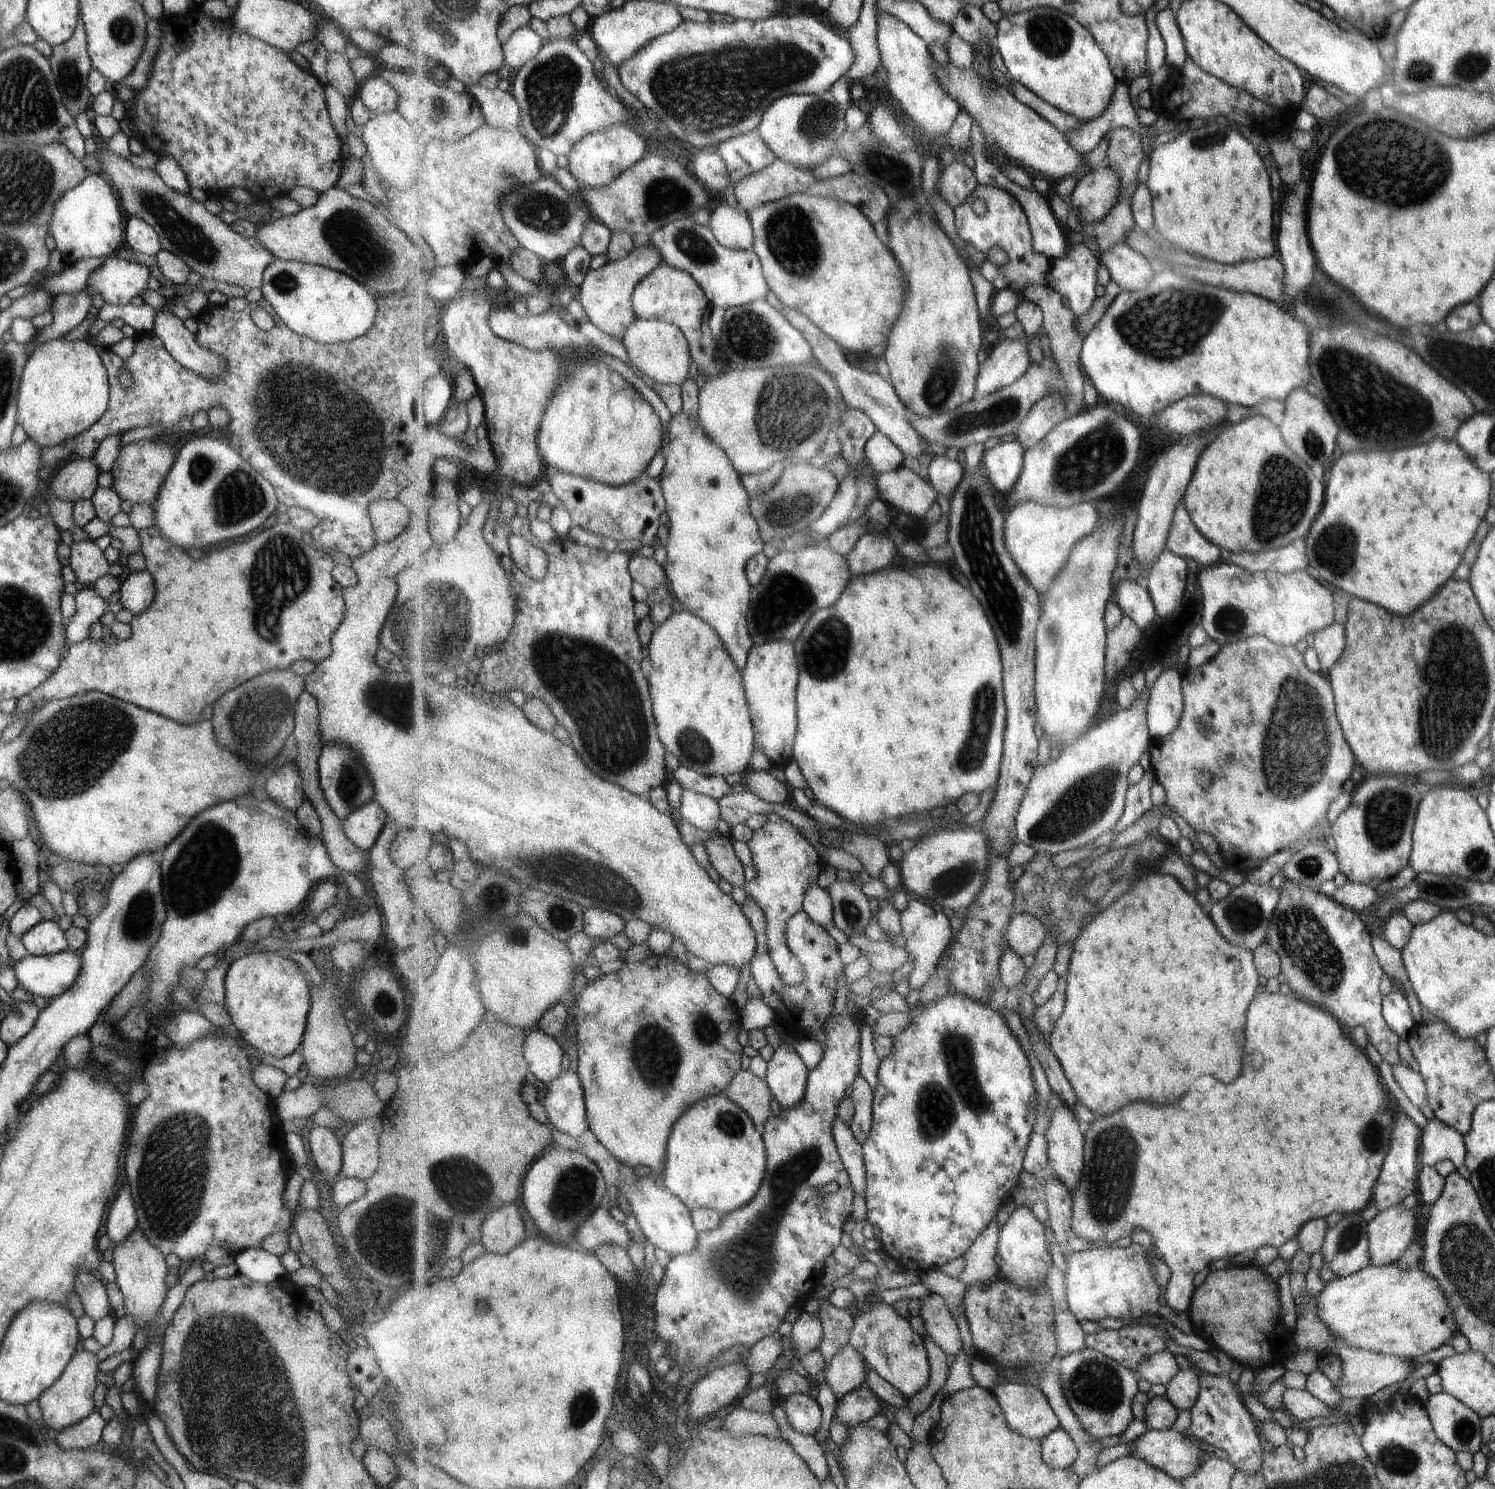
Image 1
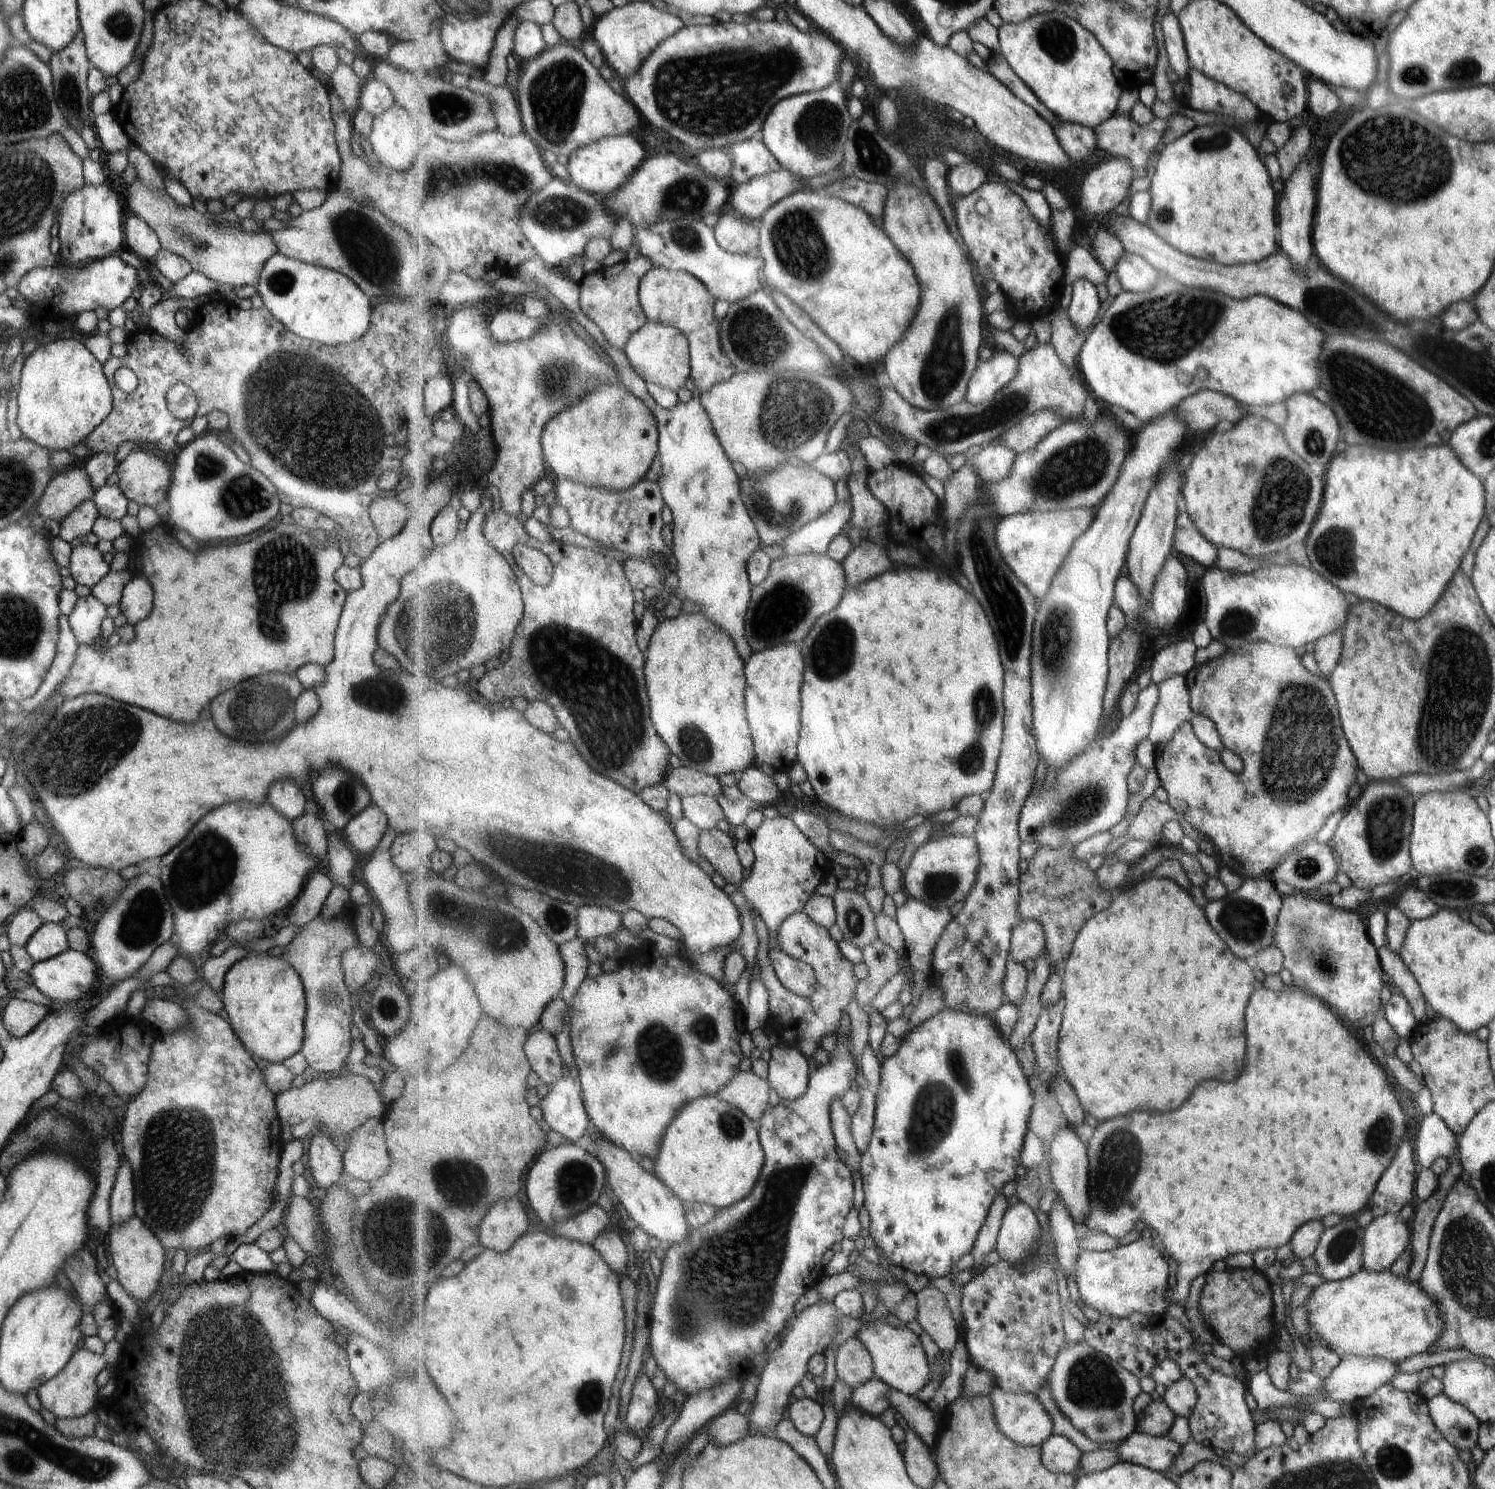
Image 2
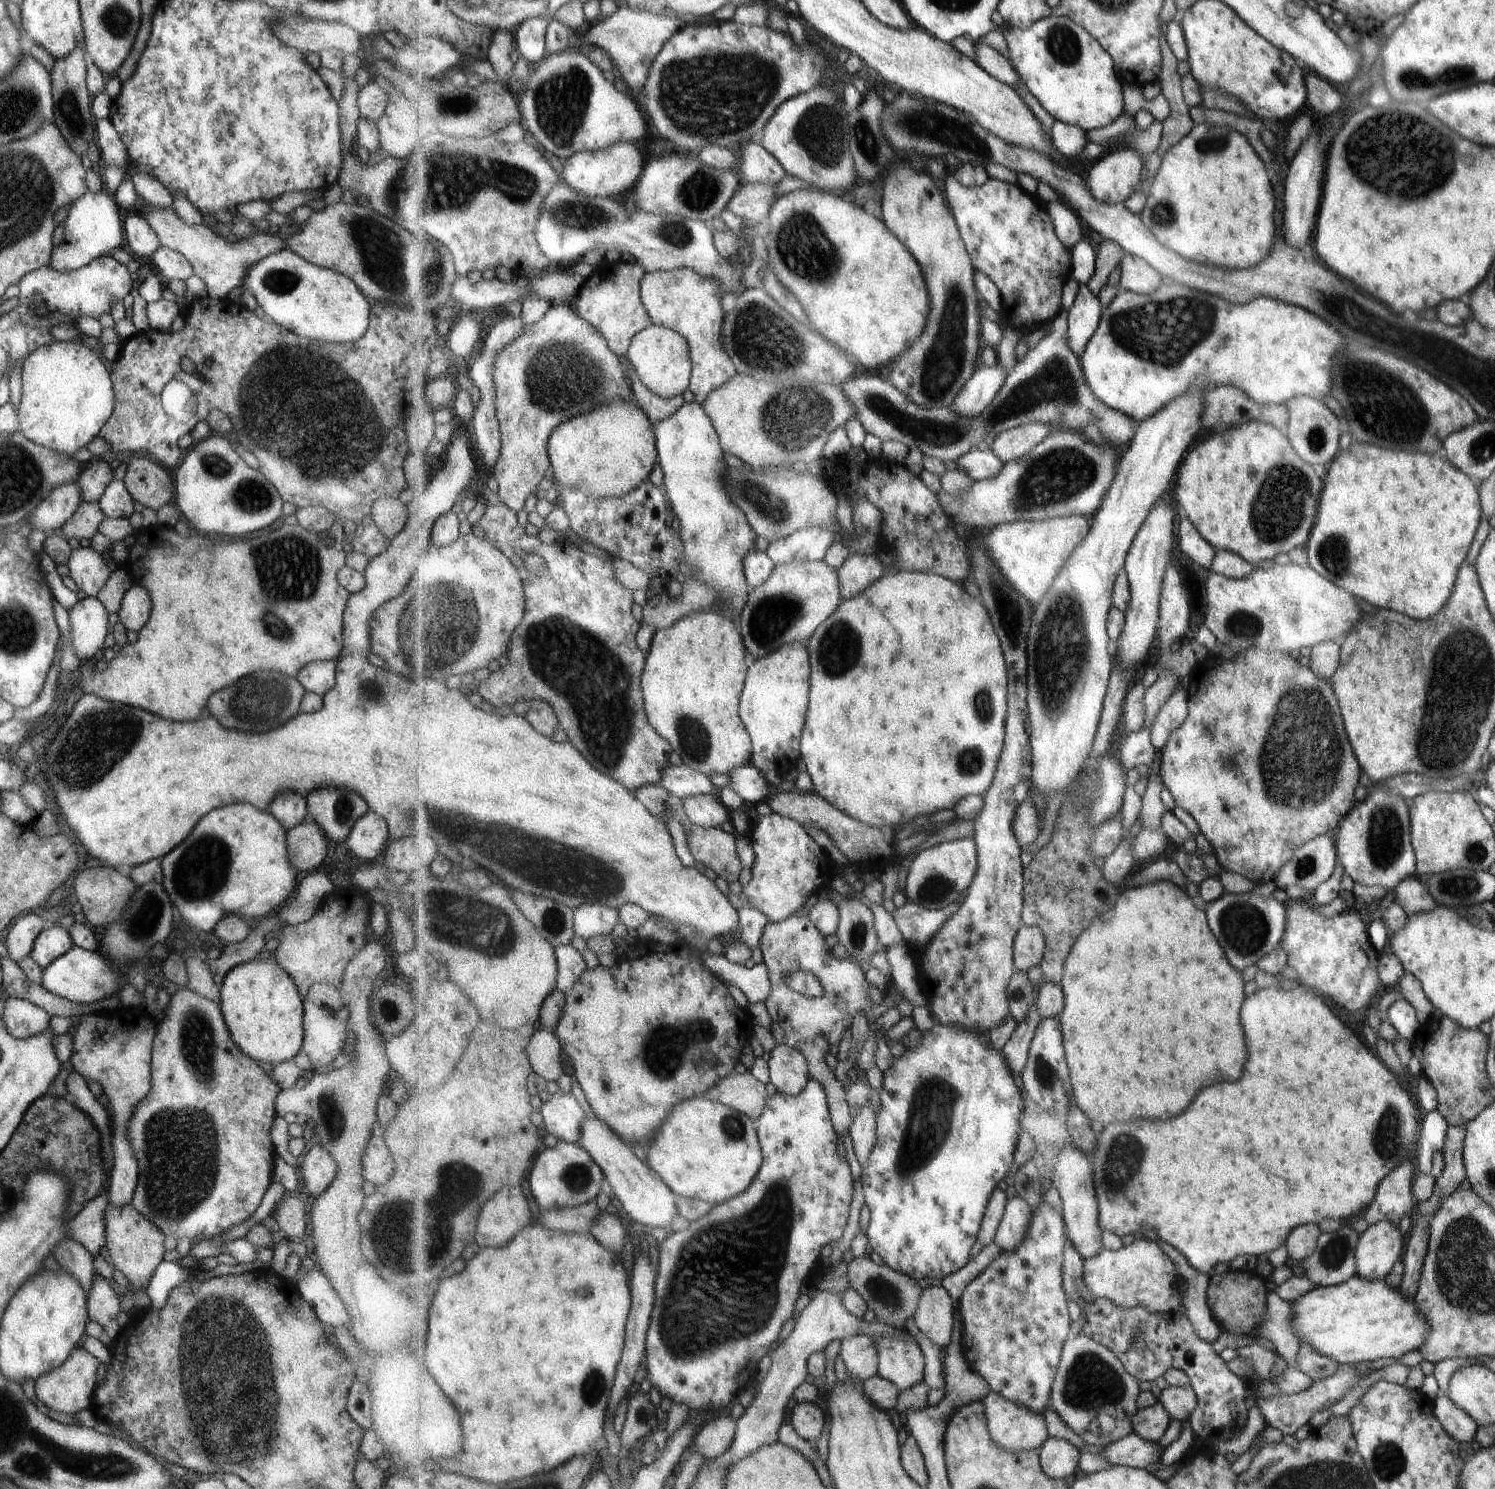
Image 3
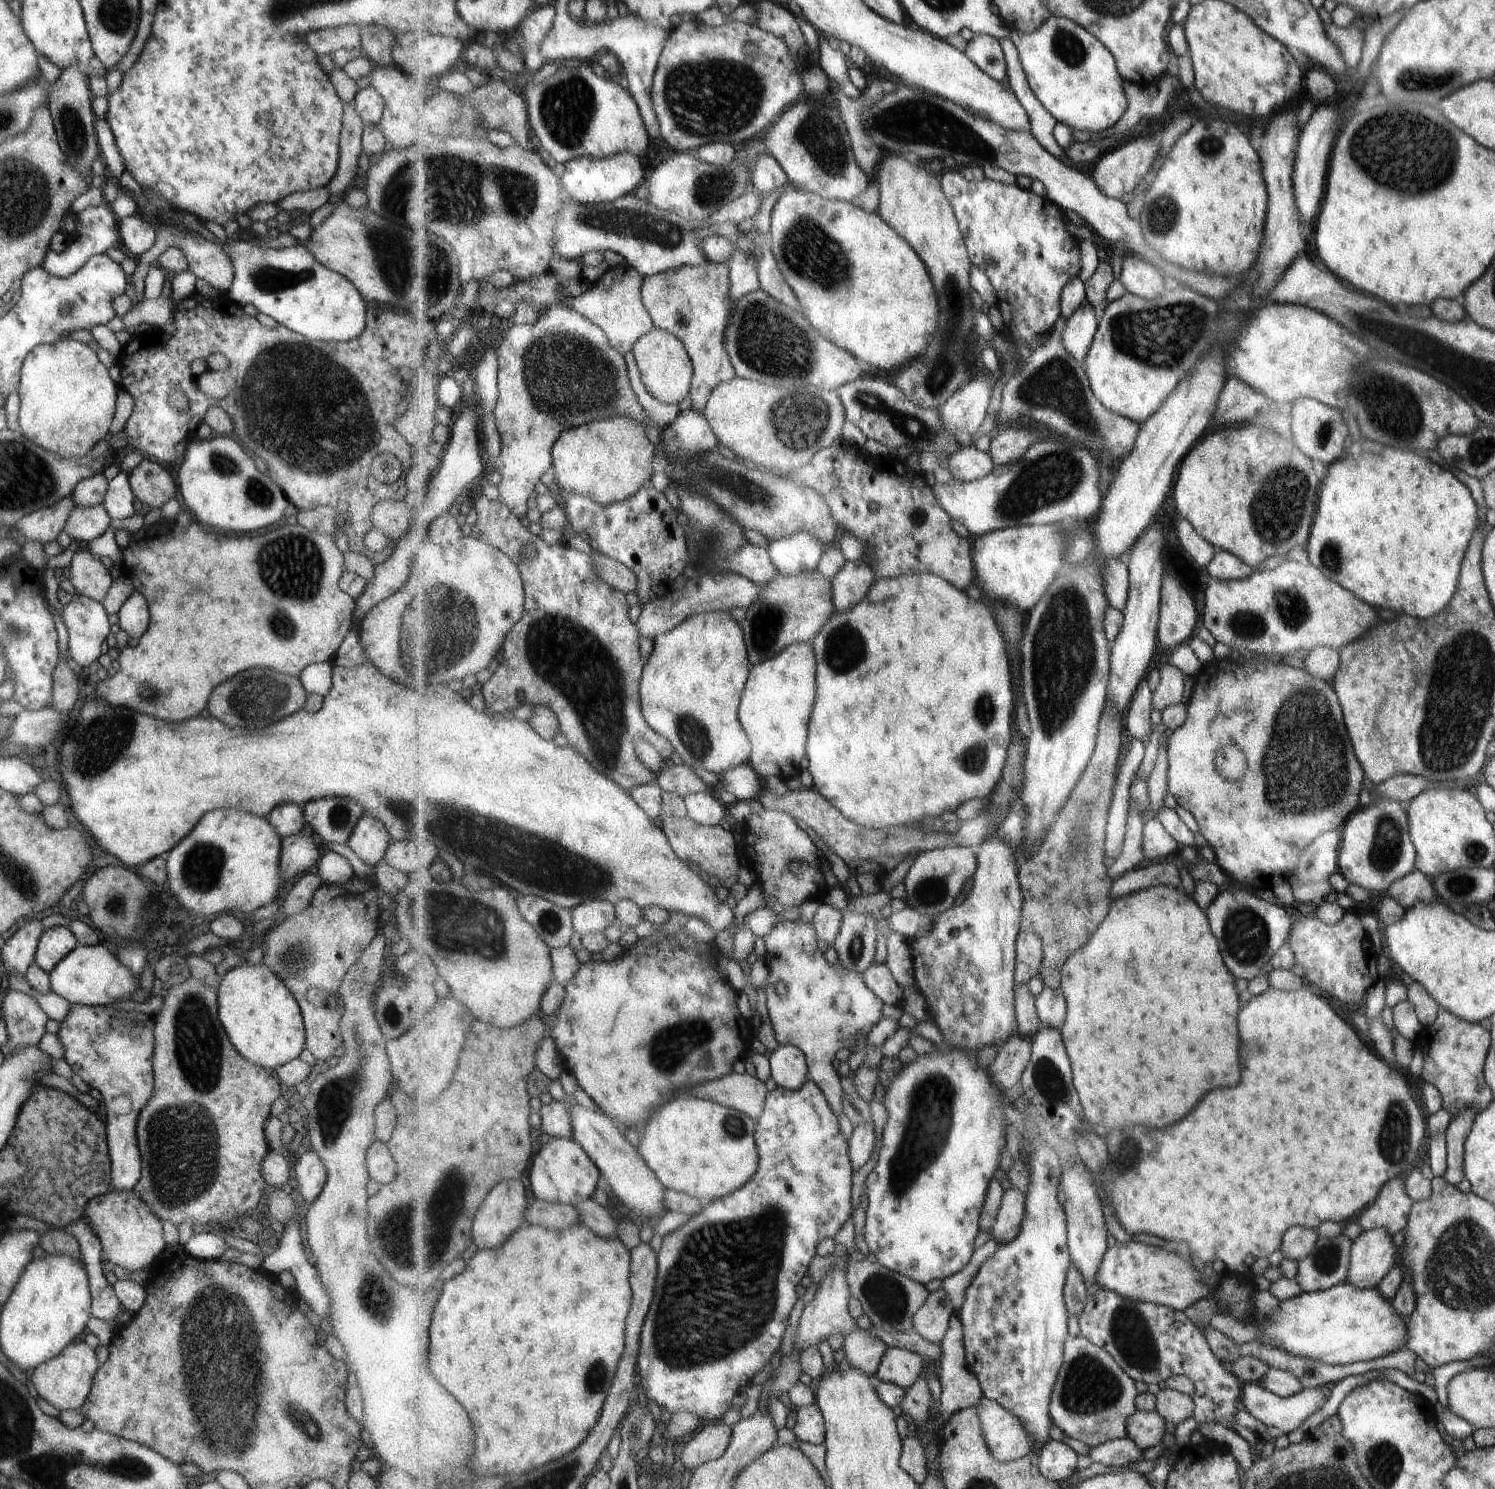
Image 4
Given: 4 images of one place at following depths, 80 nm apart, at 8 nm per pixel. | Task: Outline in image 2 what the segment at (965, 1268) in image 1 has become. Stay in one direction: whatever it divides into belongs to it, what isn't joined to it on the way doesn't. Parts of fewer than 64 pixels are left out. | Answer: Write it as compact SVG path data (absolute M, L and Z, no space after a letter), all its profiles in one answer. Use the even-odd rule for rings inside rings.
M1000 1194L996 1201L992 1204L992 1208L988 1214L988 1220L981 1227L980 1233L976 1238L971 1256L973 1256L975 1268L984 1266L984 1258L996 1249L998 1236L1002 1227L1002 1222L1009 1207L1008 1198Z

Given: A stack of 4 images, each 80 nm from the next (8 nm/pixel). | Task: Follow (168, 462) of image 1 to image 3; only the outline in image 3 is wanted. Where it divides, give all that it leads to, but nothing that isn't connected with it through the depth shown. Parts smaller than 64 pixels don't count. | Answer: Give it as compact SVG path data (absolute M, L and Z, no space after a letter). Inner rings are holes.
M133 458L127 462L123 484L132 500L157 510L174 498L174 484L170 472L149 458Z

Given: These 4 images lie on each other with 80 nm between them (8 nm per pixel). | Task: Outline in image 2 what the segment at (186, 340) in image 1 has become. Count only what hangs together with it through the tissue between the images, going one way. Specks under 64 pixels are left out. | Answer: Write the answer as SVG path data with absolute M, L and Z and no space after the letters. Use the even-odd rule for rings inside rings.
M166 295L159 299L148 310L148 326L147 329L164 336L167 340L176 342L180 347L180 340L184 337L185 329L181 330L173 321L173 306L165 304L165 302L173 302L173 300L166 300Z

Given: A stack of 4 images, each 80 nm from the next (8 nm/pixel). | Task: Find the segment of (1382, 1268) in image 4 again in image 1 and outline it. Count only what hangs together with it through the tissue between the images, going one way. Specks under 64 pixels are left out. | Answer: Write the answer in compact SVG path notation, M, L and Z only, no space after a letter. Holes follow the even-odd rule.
M1402 1205L1379 1211L1366 1223L1366 1241L1369 1265L1391 1265L1415 1240L1418 1228L1415 1209L1405 1210Z

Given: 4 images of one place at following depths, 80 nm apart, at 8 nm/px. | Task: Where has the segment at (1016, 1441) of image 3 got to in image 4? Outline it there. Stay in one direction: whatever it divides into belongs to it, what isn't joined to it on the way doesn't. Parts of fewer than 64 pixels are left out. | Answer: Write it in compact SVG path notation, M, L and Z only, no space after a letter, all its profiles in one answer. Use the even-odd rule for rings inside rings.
M985 1396L976 1407L985 1442L998 1461L1005 1464L1031 1455L1034 1443L1017 1415Z

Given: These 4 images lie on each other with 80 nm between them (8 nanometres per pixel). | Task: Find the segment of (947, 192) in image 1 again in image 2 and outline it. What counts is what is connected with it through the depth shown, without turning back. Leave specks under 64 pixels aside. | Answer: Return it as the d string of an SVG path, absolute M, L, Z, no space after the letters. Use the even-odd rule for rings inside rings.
M974 160L970 163L963 162L950 167L948 181L951 197L967 196L974 193L988 181L987 174L985 168L976 164Z

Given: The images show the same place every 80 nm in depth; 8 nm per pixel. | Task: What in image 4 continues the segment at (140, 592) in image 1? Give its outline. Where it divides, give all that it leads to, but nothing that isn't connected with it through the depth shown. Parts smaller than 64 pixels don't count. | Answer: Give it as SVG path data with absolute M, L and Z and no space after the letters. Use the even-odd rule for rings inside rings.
M133 591L116 612L118 626L130 637L139 638L147 628L147 602L141 593Z

